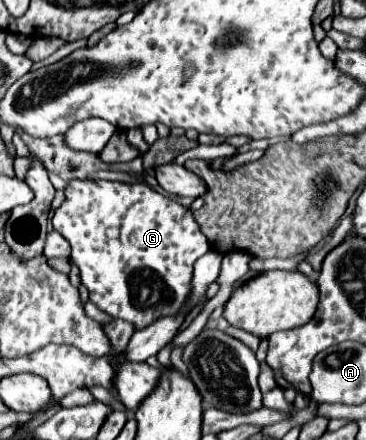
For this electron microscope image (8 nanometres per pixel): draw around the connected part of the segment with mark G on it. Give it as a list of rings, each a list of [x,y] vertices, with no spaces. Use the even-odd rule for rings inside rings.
[[[73,178],[65,188],[65,202],[53,210],[51,224],[71,244],[71,260],[81,270],[81,282],[87,286],[91,302],[113,318],[133,322],[137,330],[161,316],[175,314],[183,306],[191,290],[193,264],[211,248],[189,208],[138,182],[129,185]]]

